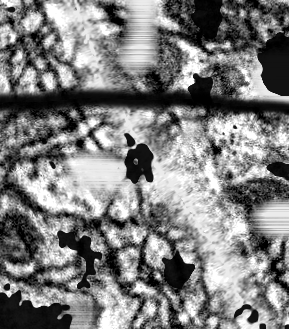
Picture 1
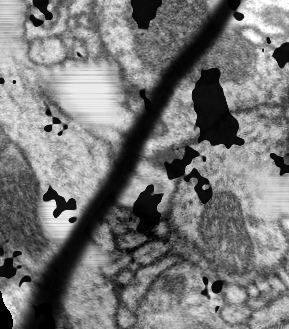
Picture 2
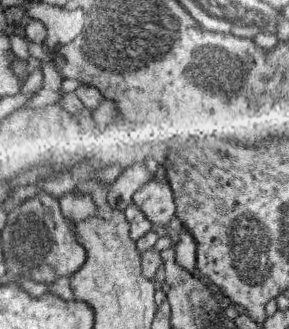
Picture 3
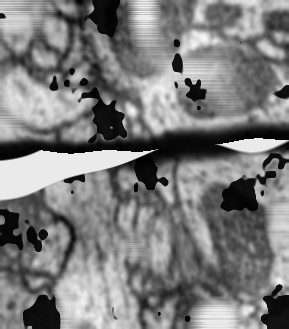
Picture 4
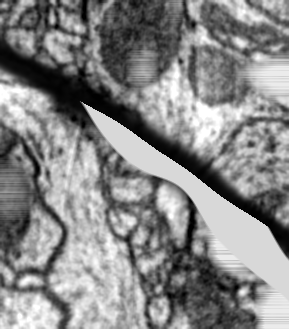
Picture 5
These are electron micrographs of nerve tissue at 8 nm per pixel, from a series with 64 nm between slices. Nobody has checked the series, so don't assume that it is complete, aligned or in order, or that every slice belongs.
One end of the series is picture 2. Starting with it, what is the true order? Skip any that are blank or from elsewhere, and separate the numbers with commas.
2, 4, 5, 3, 1

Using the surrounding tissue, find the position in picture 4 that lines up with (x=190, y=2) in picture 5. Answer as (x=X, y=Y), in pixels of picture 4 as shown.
(x=190, y=11)

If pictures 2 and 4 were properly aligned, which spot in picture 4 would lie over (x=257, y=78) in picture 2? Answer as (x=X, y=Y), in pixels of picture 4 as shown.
(x=277, y=106)

